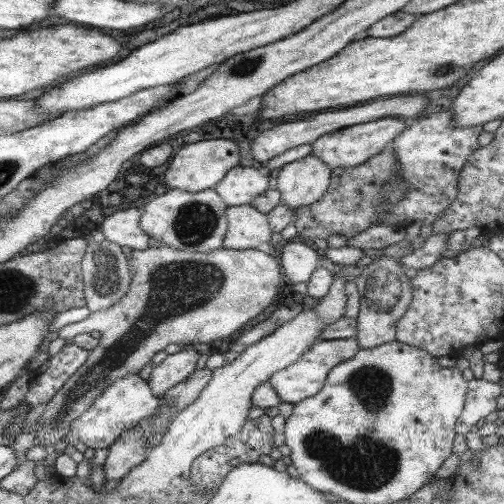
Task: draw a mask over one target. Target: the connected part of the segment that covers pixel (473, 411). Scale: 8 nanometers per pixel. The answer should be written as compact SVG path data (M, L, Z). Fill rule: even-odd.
M470 379L465 412L457 422L458 434L466 435L475 430L478 420L497 410L498 396L502 394L500 384L485 379Z

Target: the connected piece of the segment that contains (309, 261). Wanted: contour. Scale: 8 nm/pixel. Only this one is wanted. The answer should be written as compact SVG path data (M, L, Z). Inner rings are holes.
M287 242L282 250L282 271L293 283L308 283L316 270L318 254L300 242Z

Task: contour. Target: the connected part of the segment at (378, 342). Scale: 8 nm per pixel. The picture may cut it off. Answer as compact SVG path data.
M388 256L376 257L369 266L362 268L361 274L356 278L360 294L360 311L357 317L358 333L354 339L361 349L372 349L396 341L398 321L404 317L413 300L412 284L404 275L399 260Z

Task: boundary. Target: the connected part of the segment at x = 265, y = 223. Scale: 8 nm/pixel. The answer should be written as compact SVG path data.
M251 205L232 206L228 209L229 233L223 249L256 249L260 244L270 243L272 230L268 214L254 209Z

